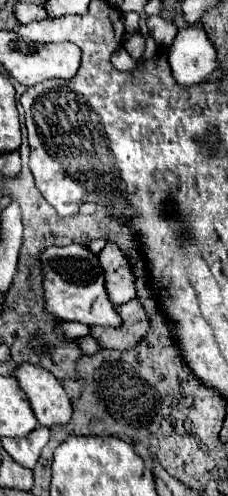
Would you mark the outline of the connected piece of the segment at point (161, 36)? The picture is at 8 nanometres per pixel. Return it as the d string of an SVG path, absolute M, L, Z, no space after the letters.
M148 16L146 25L157 45L163 47L171 46L177 34L177 27L174 23L167 22L159 16Z

